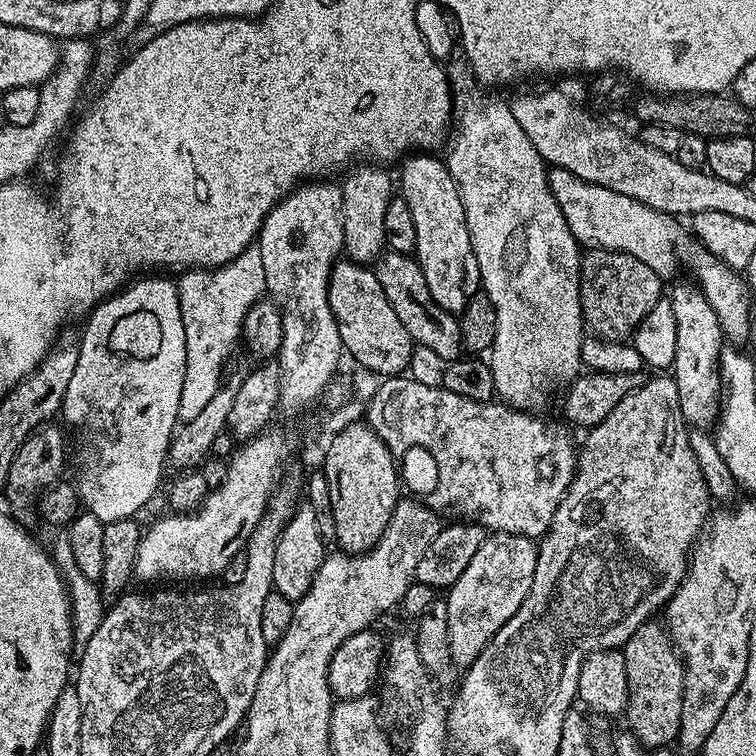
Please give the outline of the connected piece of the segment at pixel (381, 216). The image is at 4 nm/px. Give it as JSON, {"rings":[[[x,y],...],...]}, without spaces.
{"rings":[[[364,162],[353,167],[343,177],[345,180],[342,180],[344,189],[344,201],[342,202],[344,252],[347,259],[365,266],[379,260],[386,248],[384,243],[386,238],[386,206],[390,206],[394,195],[394,176],[393,173],[391,176],[388,171],[387,167]]]}

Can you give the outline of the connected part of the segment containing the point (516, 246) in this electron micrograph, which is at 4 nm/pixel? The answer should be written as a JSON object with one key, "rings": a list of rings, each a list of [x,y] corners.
{"rings":[[[471,79],[464,80],[460,85],[452,88],[452,102],[454,105],[454,135],[451,137],[452,149],[446,155],[446,163],[454,182],[460,191],[462,206],[466,210],[466,226],[470,230],[470,246],[474,250],[474,258],[478,262],[480,271],[480,286],[484,293],[494,302],[494,310],[498,314],[498,330],[494,334],[494,342],[487,357],[490,370],[494,374],[494,386],[496,396],[509,408],[519,408],[523,411],[535,413],[536,408],[544,408],[548,404],[548,392],[552,392],[556,387],[567,386],[581,375],[582,365],[580,362],[580,347],[586,339],[586,325],[584,322],[584,311],[580,305],[580,262],[582,259],[581,245],[574,238],[574,234],[566,226],[566,218],[554,198],[554,194],[548,188],[549,169],[546,167],[544,159],[534,150],[534,142],[526,138],[526,130],[518,126],[518,118],[514,118],[511,107],[507,103],[495,100],[492,96],[487,96],[485,89],[479,83]]]}

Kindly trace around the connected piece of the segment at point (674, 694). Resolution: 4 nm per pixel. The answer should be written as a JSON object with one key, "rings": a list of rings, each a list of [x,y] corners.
{"rings":[[[663,623],[638,626],[624,644],[622,655],[628,679],[627,731],[644,748],[665,748],[679,739],[682,722],[684,661]]]}

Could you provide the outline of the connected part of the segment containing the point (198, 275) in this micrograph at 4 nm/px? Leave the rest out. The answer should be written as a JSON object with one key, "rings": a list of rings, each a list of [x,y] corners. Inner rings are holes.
{"rings":[[[259,247],[248,248],[221,268],[188,270],[179,277],[182,326],[186,330],[186,378],[182,382],[180,420],[198,418],[216,392],[221,391],[224,359],[242,336],[244,319],[266,292],[266,270],[262,270]]]}

